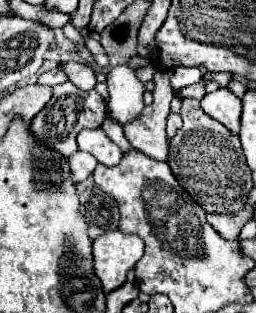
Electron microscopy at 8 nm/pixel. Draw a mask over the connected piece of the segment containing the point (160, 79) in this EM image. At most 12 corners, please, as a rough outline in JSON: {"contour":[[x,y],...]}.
{"contour":[[154,73],[154,101],[124,125],[130,145],[166,161],[166,119],[174,89]]}

